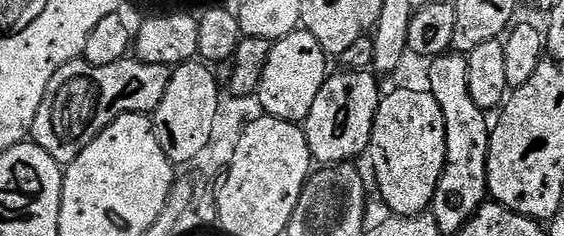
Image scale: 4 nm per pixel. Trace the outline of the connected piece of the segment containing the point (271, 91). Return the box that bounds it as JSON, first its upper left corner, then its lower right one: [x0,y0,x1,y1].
[256,27,328,123]

